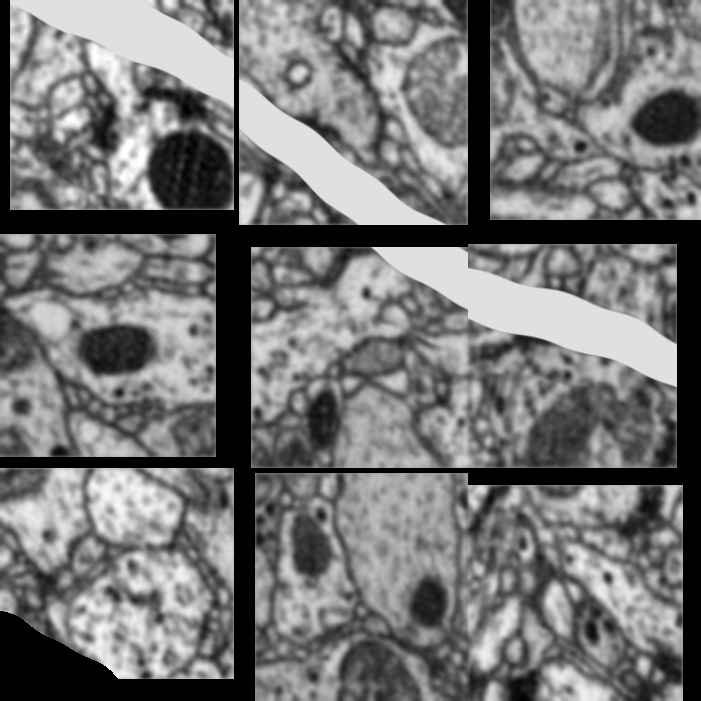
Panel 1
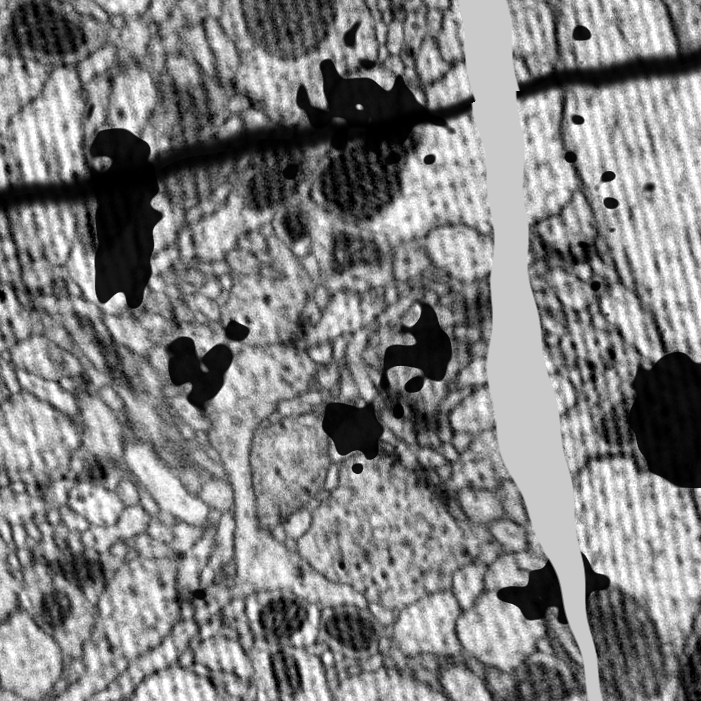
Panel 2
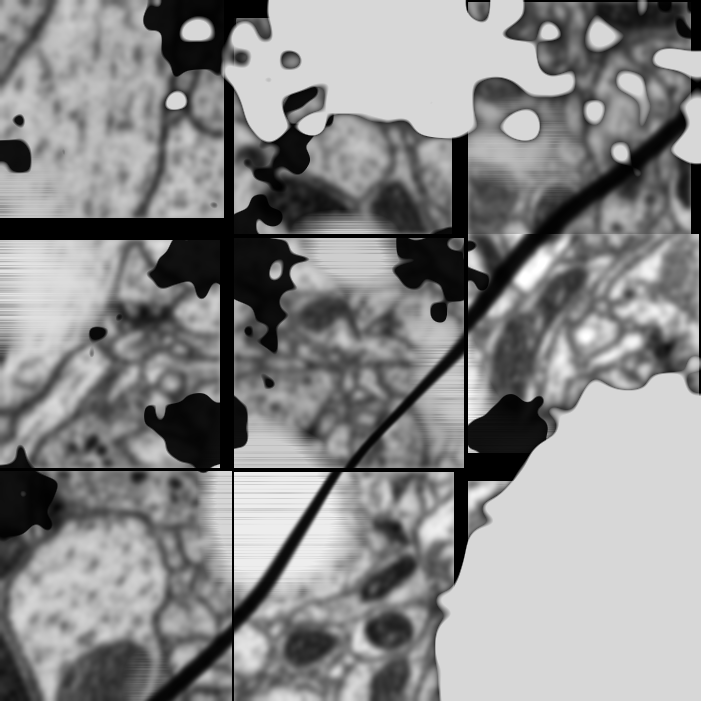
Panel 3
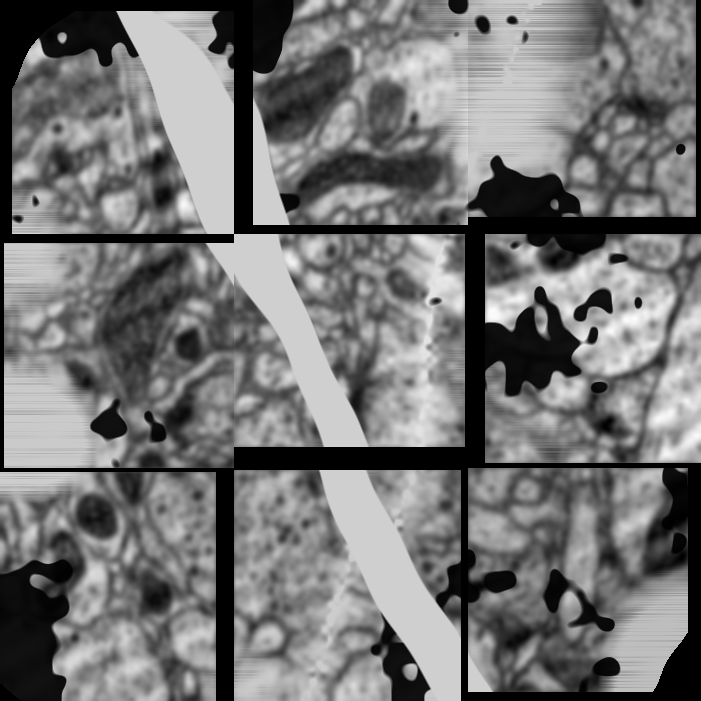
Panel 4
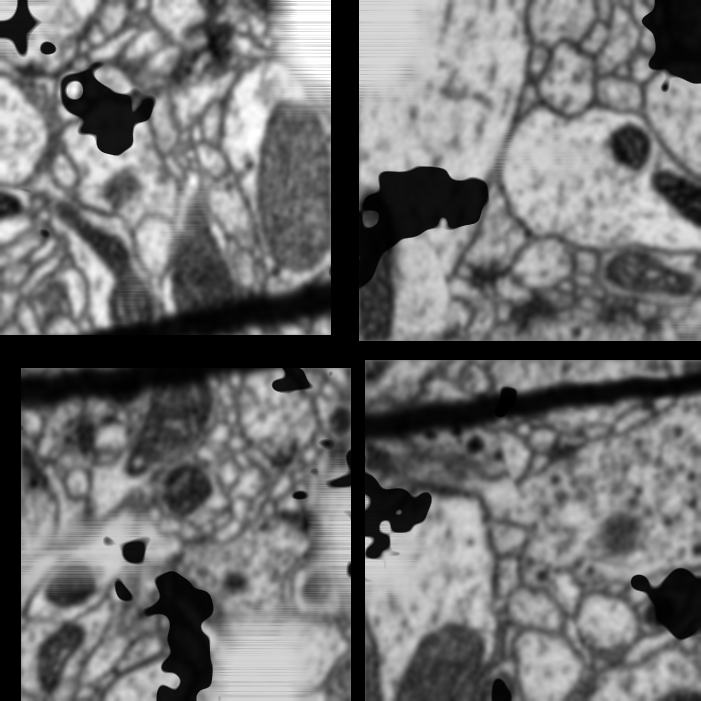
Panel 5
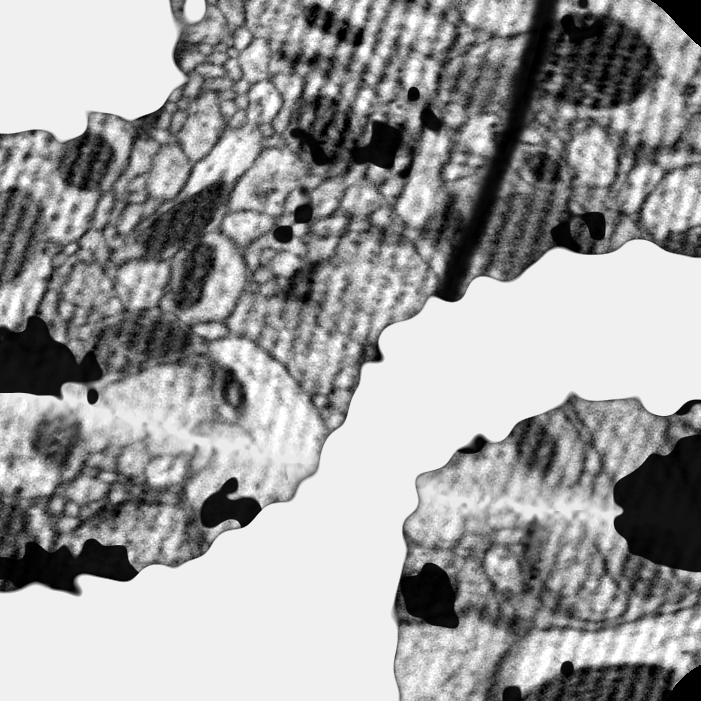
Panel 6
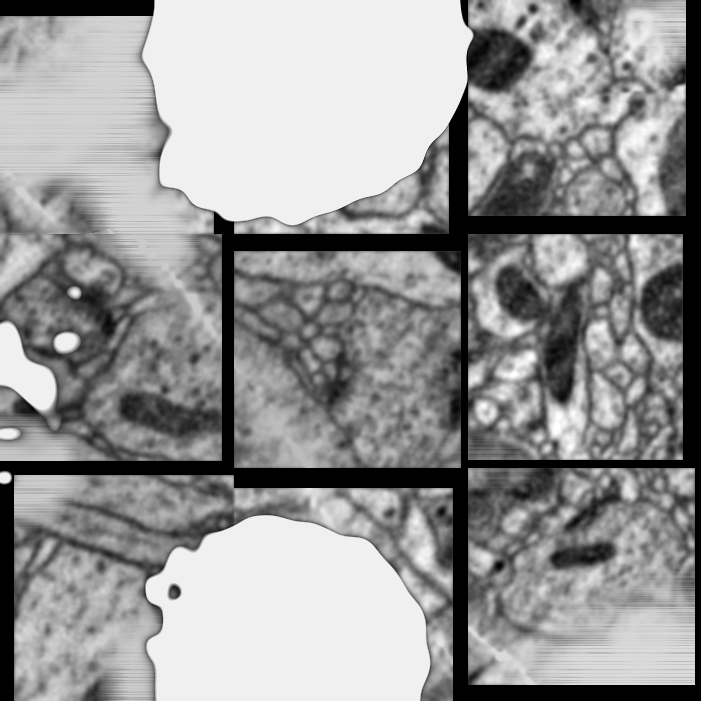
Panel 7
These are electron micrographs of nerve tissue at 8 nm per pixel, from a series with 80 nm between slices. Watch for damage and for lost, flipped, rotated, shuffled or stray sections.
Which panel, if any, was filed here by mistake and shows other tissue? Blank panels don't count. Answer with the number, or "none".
1

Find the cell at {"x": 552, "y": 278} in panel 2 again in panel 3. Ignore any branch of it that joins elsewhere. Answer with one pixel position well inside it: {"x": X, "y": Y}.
{"x": 129, "y": 348}

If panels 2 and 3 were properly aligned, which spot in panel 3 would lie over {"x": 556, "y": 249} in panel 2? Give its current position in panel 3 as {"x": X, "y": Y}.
{"x": 160, "y": 306}

